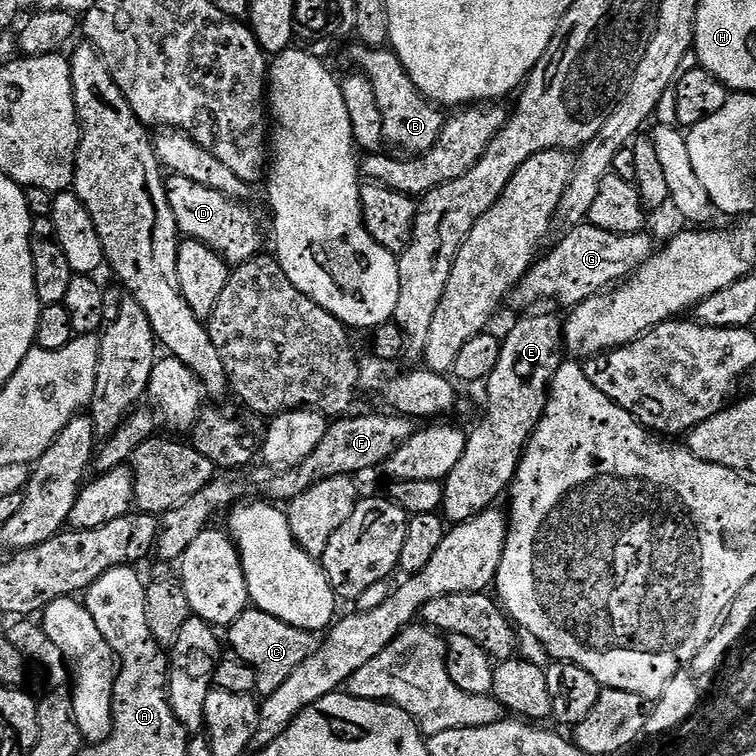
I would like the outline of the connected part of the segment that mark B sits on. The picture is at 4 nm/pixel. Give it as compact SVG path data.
M359 42L353 45L348 52L349 58L356 63L357 69L363 71L366 78L370 78L378 94L378 110L382 110L385 145L397 153L409 156L421 156L423 152L430 150L438 142L440 131L445 126L445 113L440 113L443 111L425 98L418 86L414 86L410 74L391 47L365 48Z

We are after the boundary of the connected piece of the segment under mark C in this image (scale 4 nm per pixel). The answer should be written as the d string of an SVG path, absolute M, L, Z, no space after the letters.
M255 606L245 608L234 623L227 625L226 632L232 643L231 651L254 670L256 692L261 697L274 694L274 690L278 690L278 686L282 686L282 682L286 682L286 678L290 678L290 674L294 674L294 670L298 670L298 666L302 666L302 662L306 662L306 658L310 658L318 647L313 633L290 626L274 618L274 614L266 614Z

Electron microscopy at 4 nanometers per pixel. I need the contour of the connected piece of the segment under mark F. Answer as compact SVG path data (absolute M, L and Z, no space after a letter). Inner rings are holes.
M372 412L369 416L356 415L345 414L333 419L326 434L322 434L322 442L314 446L310 458L306 458L301 464L295 464L293 468L273 471L273 476L264 484L263 495L272 502L287 502L310 490L310 486L326 482L326 478L355 477L356 472L364 472L367 468L379 469L388 461L390 454L394 454L394 450L401 448L412 437L414 424L409 417L395 414L383 416L380 412Z

